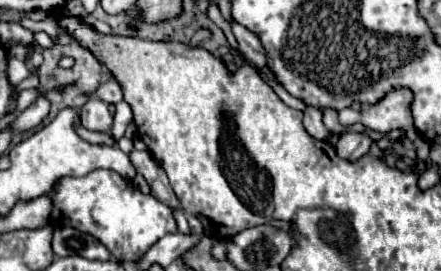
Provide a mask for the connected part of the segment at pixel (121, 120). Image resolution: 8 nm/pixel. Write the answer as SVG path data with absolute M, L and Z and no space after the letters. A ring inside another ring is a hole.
M120 101L116 105L116 115L114 115L114 125L112 125L112 137L116 141L124 135L124 131L126 131L130 121L132 121L132 109L130 109L130 105L126 105L126 101Z

